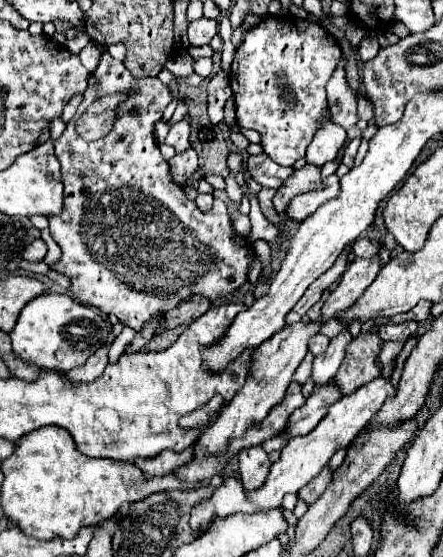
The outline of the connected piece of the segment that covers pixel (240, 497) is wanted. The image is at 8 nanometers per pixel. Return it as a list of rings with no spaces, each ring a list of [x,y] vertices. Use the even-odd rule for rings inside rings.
[[[378,378],[378,380],[368,382],[366,386],[358,388],[354,394],[336,400],[330,406],[326,418],[322,418],[322,422],[310,434],[294,436],[294,438],[288,440],[288,444],[282,448],[280,460],[270,466],[270,474],[268,474],[266,482],[260,488],[246,492],[240,478],[236,478],[236,476],[224,478],[224,484],[220,488],[216,488],[210,498],[206,498],[206,500],[202,500],[194,506],[192,516],[190,516],[192,532],[204,534],[218,518],[226,518],[226,516],[232,516],[232,514],[238,514],[238,512],[254,514],[254,512],[260,512],[260,510],[280,508],[284,494],[288,494],[288,492],[298,494],[300,488],[304,488],[312,478],[316,478],[320,474],[322,466],[326,466],[330,462],[330,458],[340,448],[346,448],[358,436],[358,432],[368,424],[368,420],[382,408],[386,398],[394,396],[394,390],[396,388],[390,384],[390,380]]]

